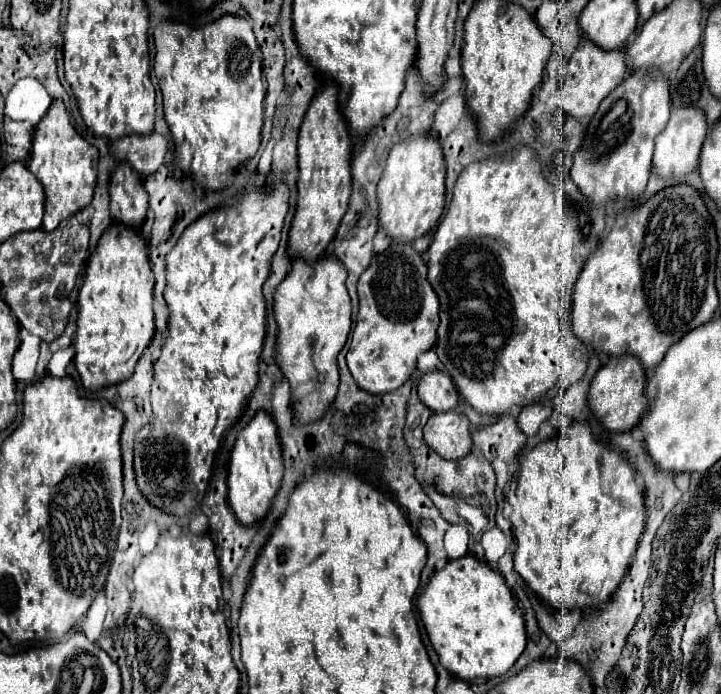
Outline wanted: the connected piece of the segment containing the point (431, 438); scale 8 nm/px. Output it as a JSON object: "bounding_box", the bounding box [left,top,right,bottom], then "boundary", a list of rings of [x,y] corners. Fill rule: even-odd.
{"bounding_box":[423,410,471,460],"boundary":[[[457,410],[431,414],[423,426],[423,438],[431,450],[447,460],[459,460],[471,450],[469,420]]]}

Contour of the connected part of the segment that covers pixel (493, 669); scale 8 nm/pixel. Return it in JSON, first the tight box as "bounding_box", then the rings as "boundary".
{"bounding_box":[417,556,525,678],"boundary":[[[475,556],[449,560],[417,600],[439,662],[457,678],[503,676],[525,650],[525,622],[503,576]]]}

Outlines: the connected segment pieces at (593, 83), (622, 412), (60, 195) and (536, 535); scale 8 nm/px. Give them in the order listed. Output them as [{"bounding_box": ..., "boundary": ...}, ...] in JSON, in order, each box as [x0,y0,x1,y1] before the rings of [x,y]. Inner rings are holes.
[{"bounding_box":[561,40,627,120],"boundary":[[[585,40],[571,56],[571,60],[567,62],[567,76],[563,80],[563,86],[561,86],[561,92],[563,92],[563,110],[581,120],[581,118],[591,118],[601,100],[607,98],[607,94],[619,86],[621,78],[625,76],[627,72],[627,64],[625,64],[625,54],[623,50],[603,50],[599,46],[595,46],[591,40]]]},{"bounding_box":[587,356,647,432],"boundary":[[[619,356],[619,358],[611,358],[607,364],[603,364],[595,378],[591,380],[591,388],[587,394],[587,402],[589,408],[593,410],[593,414],[597,416],[597,420],[603,424],[605,430],[609,432],[629,432],[631,428],[635,428],[643,416],[643,408],[647,408],[647,400],[645,400],[645,370],[639,364],[639,360],[635,360],[635,356]]]},{"bounding_box":[29,100,97,232],"boundary":[[[55,100],[51,104],[49,112],[35,128],[29,170],[39,178],[45,188],[45,214],[41,224],[43,230],[51,232],[65,218],[77,214],[91,204],[97,180],[97,148],[75,132],[61,100]]]},{"bounding_box":[507,422,645,612],"boundary":[[[573,422],[559,438],[543,440],[533,450],[525,452],[519,458],[517,480],[511,482],[511,488],[507,492],[507,500],[511,504],[511,530],[513,530],[513,538],[515,538],[515,552],[513,552],[515,570],[529,584],[529,588],[533,592],[549,603],[552,608],[556,608],[558,612],[562,610],[561,608],[565,608],[565,610],[597,608],[597,606],[605,604],[605,600],[611,600],[611,596],[619,588],[619,582],[623,580],[623,576],[629,570],[629,564],[631,564],[633,554],[637,550],[637,544],[639,544],[639,536],[641,536],[641,532],[645,528],[645,504],[643,504],[641,486],[637,482],[637,474],[617,450],[609,450],[605,444],[597,442],[593,438],[593,434],[591,434],[591,428],[585,422]]]}]

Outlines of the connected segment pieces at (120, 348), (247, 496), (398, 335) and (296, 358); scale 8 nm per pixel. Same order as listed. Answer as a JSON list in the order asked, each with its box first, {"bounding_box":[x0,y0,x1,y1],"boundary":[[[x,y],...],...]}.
[{"bounding_box":[73,224,155,390],"boundary":[[[113,224],[89,258],[85,282],[77,298],[79,316],[73,340],[73,364],[85,390],[113,386],[131,378],[137,360],[155,332],[153,286],[155,278],[143,236],[137,230]]]},{"bounding_box":[229,410,283,524],"boundary":[[[263,410],[241,430],[235,448],[231,452],[229,464],[229,504],[235,516],[239,516],[241,524],[257,524],[271,510],[275,492],[279,492],[279,484],[283,478],[283,460],[281,460],[281,444],[277,436],[277,426],[271,416]]]},{"bounding_box":[347,242,439,394],"boundary":[[[391,242],[381,254],[373,256],[371,266],[357,282],[359,312],[351,346],[347,350],[347,366],[357,386],[369,394],[387,394],[409,380],[415,370],[417,356],[431,350],[437,340],[439,300],[427,282],[427,266],[411,244]]]},{"bounding_box":[275,256,351,424],"boundary":[[[323,256],[315,264],[307,264],[305,260],[295,260],[287,278],[279,284],[275,292],[275,320],[277,320],[277,338],[275,338],[275,364],[279,366],[283,378],[291,386],[291,402],[289,408],[293,412],[295,424],[309,424],[311,420],[319,420],[333,404],[339,388],[339,368],[337,354],[343,348],[347,334],[351,330],[351,298],[345,288],[347,270],[341,260],[333,256]]]}]

